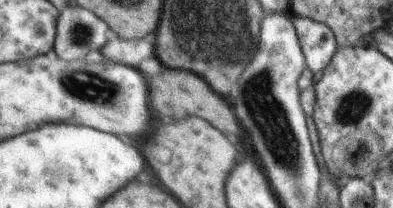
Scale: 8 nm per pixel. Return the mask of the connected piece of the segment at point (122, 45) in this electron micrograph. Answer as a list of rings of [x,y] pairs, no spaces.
[[[157,31],[142,40],[124,40],[112,34],[100,49],[106,61],[111,60],[136,68],[143,59],[157,57]]]

